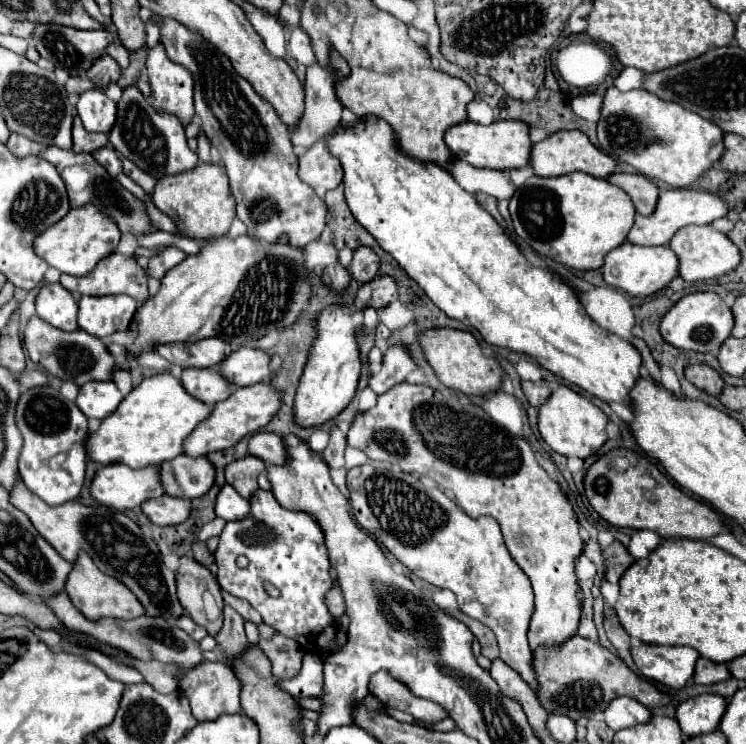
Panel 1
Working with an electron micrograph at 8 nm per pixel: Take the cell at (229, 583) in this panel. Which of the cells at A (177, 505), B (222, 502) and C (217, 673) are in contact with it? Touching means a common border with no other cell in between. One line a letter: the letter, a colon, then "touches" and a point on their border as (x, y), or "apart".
A: apart
B: touches (244, 518)
C: apart

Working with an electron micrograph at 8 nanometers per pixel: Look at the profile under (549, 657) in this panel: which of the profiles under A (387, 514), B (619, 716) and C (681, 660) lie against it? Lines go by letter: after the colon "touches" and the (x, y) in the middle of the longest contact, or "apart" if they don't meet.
A: touches (533, 671)
B: touches (631, 698)
C: touches (651, 681)

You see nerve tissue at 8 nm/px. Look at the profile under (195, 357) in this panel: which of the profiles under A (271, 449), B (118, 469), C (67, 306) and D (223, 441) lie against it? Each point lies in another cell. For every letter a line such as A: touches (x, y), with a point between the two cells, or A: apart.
A: apart
B: apart
C: apart
D: apart

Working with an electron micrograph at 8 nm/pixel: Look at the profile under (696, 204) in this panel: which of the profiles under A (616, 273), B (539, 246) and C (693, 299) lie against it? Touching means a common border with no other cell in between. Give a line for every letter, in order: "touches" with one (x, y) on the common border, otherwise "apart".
A: touches (646, 245)
B: touches (630, 228)
C: apart

